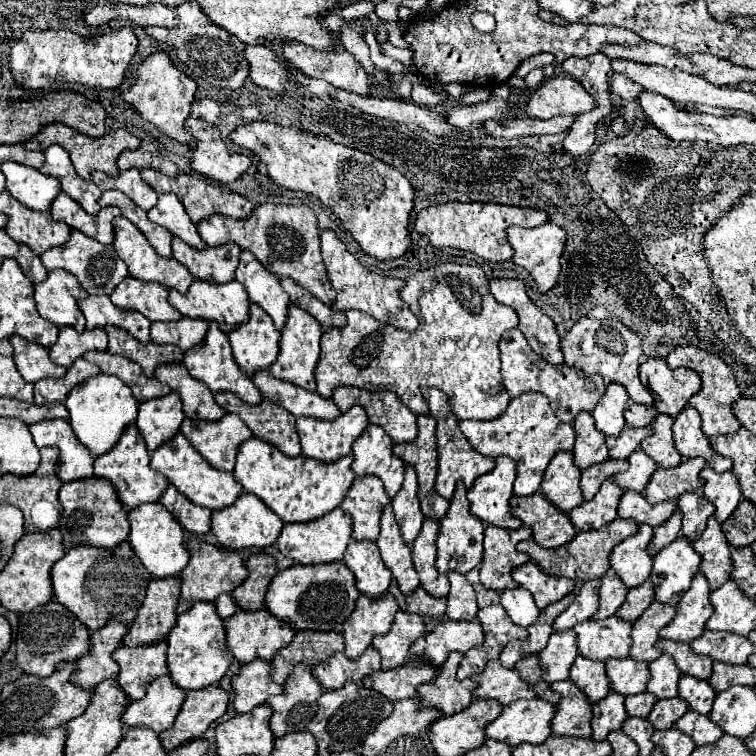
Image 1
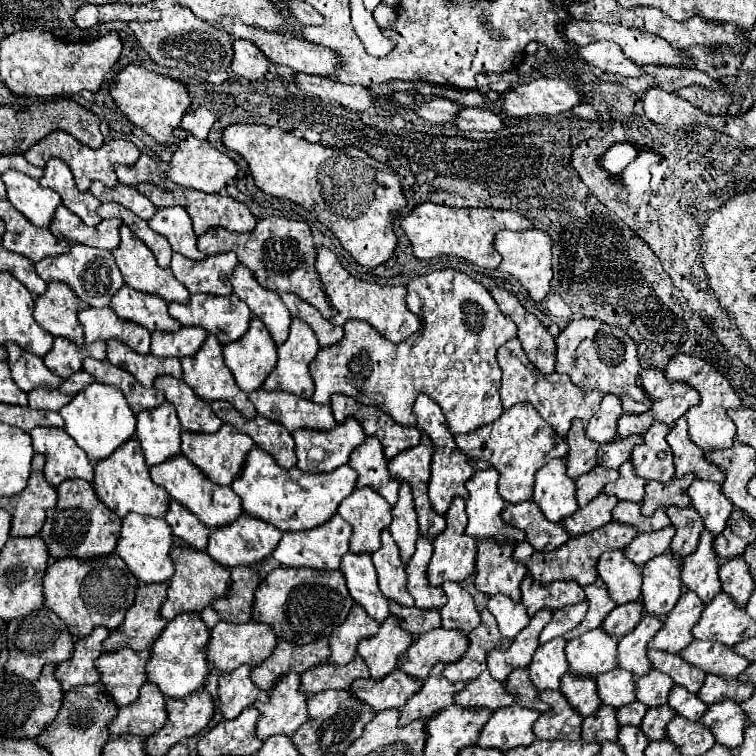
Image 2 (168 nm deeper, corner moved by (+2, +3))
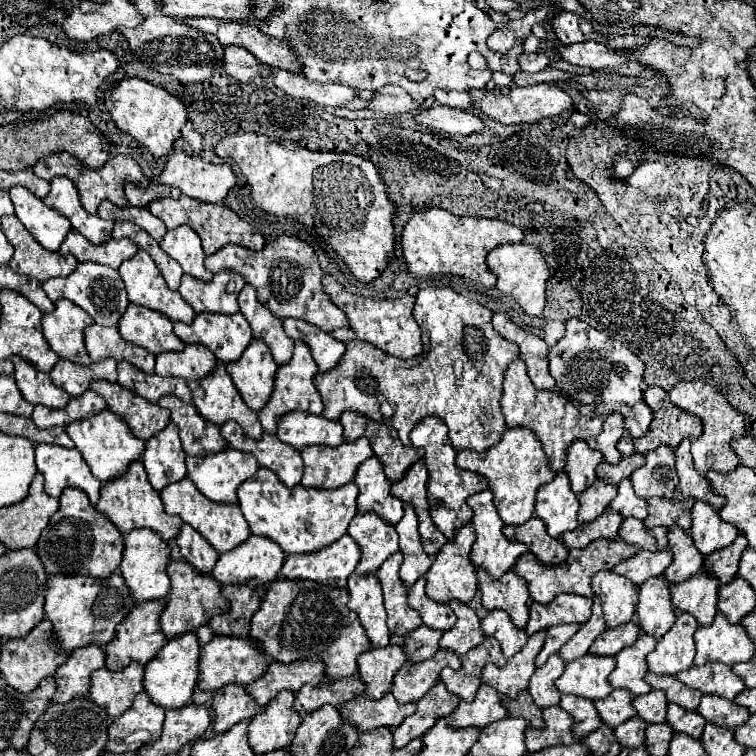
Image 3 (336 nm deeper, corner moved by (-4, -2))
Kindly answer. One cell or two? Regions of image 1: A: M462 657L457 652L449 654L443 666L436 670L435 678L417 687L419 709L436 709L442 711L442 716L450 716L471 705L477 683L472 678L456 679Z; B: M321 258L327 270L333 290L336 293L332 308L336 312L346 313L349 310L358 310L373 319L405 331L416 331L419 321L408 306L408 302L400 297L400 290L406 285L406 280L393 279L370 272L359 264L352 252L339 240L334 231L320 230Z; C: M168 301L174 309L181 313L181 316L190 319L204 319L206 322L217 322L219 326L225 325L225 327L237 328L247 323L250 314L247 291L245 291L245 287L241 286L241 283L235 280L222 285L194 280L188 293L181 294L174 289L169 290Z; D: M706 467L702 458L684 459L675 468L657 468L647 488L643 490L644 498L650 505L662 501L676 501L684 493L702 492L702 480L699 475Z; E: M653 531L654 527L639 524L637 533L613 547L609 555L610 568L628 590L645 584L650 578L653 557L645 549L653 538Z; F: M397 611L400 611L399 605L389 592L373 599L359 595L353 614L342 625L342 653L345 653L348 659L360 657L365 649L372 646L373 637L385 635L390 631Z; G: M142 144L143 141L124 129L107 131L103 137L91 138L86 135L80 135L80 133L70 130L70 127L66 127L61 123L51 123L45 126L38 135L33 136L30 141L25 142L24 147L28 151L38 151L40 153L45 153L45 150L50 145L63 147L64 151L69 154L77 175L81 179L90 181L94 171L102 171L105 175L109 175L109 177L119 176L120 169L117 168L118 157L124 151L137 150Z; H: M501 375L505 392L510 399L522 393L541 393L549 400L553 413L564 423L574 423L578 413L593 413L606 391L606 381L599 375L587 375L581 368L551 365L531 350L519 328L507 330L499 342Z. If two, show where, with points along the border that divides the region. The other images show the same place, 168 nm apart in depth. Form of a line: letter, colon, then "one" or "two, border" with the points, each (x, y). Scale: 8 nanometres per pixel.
A: one
B: one
C: one
D: one
E: one
F: one
G: one
H: one

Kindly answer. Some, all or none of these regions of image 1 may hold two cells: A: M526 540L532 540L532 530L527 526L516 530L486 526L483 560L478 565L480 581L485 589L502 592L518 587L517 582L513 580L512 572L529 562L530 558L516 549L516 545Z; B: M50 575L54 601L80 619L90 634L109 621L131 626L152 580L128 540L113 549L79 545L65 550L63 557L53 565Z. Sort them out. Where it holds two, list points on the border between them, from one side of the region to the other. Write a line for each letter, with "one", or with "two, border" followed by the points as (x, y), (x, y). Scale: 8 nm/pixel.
A: one
B: one

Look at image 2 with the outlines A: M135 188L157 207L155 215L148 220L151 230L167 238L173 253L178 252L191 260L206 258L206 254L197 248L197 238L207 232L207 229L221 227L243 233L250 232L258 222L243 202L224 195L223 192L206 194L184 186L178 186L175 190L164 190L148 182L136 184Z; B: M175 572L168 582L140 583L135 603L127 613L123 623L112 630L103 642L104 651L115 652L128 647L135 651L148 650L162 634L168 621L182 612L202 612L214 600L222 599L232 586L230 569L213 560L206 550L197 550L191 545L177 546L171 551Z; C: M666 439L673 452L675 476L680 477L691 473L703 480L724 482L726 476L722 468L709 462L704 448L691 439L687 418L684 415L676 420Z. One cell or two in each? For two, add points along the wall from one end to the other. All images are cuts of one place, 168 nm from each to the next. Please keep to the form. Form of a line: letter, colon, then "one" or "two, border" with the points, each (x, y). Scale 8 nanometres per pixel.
A: two, border (157, 208), (173, 204), (180, 205), (190, 218), (192, 230), (197, 235)
B: two, border (168, 582), (167, 594), (159, 610), (167, 621)
C: one

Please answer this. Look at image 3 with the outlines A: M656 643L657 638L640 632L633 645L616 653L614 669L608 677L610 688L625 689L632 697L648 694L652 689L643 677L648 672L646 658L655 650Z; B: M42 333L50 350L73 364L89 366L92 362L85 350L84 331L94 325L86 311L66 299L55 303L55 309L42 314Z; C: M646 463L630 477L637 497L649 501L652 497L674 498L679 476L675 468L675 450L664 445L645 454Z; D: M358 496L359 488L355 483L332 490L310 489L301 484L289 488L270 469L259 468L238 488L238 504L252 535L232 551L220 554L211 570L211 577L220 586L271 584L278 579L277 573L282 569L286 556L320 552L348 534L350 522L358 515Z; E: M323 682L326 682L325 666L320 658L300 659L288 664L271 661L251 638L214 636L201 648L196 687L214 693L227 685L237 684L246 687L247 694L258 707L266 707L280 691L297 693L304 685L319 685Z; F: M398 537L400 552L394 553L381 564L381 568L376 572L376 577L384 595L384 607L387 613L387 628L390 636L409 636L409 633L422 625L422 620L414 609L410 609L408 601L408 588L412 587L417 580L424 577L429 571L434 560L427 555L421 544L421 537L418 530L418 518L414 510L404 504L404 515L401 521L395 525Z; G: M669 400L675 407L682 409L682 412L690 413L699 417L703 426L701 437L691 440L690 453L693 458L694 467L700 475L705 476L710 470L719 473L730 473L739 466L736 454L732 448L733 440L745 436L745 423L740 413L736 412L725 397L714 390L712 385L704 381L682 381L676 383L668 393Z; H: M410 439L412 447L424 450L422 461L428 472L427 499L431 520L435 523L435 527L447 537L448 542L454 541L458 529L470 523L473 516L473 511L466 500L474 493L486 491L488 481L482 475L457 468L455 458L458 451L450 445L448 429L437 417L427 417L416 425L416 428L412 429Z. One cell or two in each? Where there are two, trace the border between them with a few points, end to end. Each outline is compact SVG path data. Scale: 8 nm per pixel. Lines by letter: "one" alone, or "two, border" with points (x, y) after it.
A: one
B: one
C: one
D: two, border (252, 534), (266, 536), (286, 555)
E: two, border (271, 661), (259, 678), (245, 686)
F: two, border (400, 551), (403, 558), (398, 569), (398, 576), (407, 588)
G: one
H: one

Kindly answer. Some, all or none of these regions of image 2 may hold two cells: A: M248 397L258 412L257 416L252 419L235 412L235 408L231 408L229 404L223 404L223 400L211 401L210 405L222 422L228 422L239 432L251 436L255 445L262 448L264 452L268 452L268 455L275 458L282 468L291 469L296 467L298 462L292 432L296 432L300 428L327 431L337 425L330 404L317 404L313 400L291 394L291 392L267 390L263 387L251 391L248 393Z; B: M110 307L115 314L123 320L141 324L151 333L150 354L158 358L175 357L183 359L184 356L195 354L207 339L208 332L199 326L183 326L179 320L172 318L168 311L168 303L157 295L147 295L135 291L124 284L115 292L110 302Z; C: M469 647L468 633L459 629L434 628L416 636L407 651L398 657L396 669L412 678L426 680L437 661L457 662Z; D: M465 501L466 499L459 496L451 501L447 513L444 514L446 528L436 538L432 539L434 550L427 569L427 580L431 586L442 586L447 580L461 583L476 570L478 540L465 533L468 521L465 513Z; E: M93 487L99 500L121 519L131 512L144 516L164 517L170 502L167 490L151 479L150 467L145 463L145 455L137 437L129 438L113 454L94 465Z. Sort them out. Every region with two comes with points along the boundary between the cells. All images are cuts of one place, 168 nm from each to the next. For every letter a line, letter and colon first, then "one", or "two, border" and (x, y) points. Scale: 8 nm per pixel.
A: two, border (258, 414), (279, 421), (291, 432)
B: two, border (181, 327), (175, 331), (154, 330), (150, 332)
C: one
D: one
E: one

